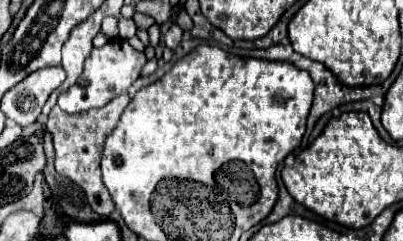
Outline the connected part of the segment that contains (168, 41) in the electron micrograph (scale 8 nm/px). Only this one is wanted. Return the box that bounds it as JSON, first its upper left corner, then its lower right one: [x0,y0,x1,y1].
[165,25,183,49]

